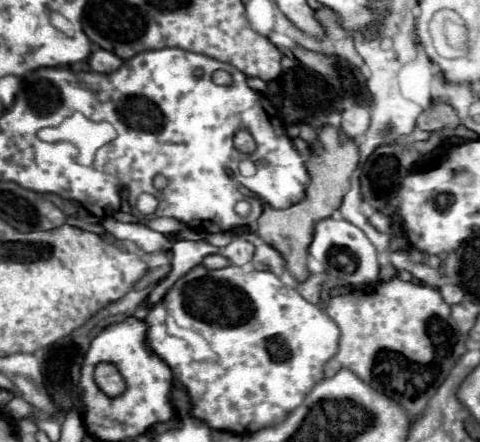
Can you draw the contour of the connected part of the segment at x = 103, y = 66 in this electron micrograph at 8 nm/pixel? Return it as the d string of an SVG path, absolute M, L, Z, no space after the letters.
M99 49L99 51L91 53L91 57L89 57L89 67L97 73L111 73L111 71L119 69L121 63L123 61L115 53L105 51L105 49Z

